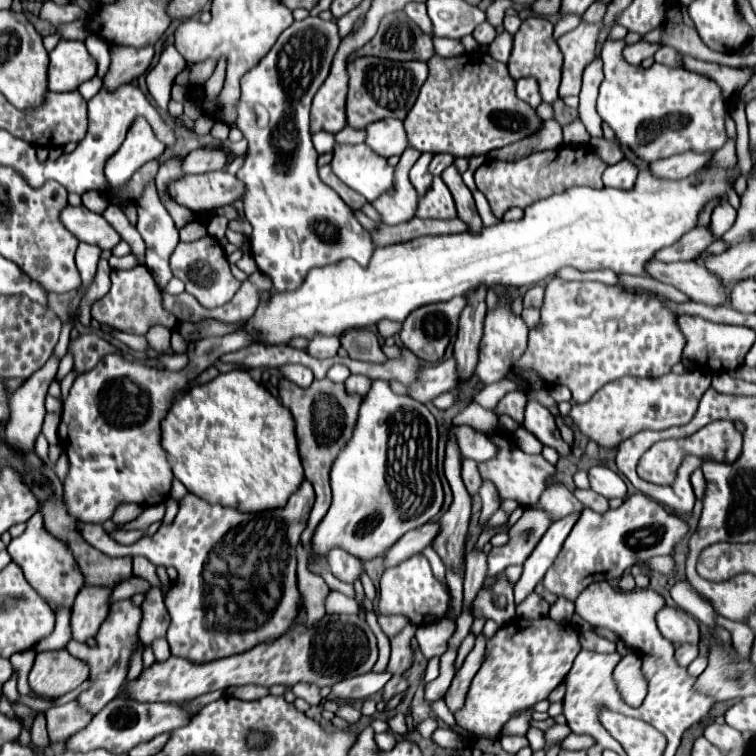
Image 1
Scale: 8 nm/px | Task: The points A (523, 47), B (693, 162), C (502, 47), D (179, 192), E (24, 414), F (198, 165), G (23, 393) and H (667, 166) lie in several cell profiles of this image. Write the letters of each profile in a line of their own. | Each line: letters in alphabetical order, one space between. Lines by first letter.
A
B H
C
D
E G
F

